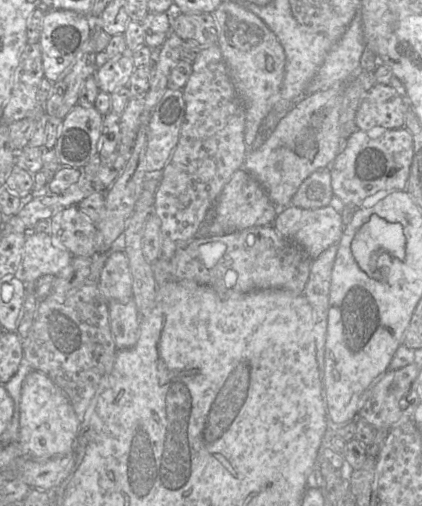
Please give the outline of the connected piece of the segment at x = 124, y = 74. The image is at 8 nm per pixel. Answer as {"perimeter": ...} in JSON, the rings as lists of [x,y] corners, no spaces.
{"perimeter":[[[130,54],[108,60],[95,72],[96,83],[100,91],[111,94],[128,84],[135,67]]]}

